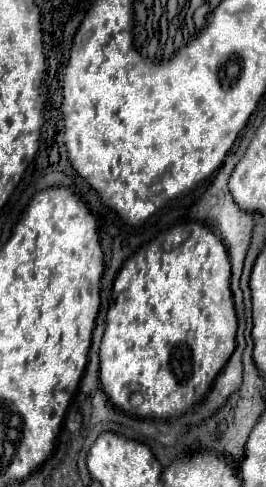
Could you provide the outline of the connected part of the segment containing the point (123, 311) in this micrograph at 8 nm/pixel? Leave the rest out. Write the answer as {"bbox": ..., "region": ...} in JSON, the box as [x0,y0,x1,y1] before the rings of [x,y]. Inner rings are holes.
{"bbox":[100,222,236,418],"region":[[[188,222],[188,228],[186,226],[174,226],[168,232],[164,232],[162,236],[158,236],[156,240],[144,244],[136,252],[134,258],[126,260],[124,266],[120,268],[116,280],[114,280],[112,304],[110,304],[108,314],[106,314],[106,330],[104,330],[104,338],[102,338],[102,346],[100,346],[100,384],[102,384],[108,400],[132,416],[170,418],[170,416],[182,414],[190,406],[194,406],[198,400],[202,400],[204,392],[212,386],[214,378],[228,362],[230,354],[234,352],[234,334],[236,334],[236,314],[234,314],[234,302],[232,302],[232,292],[230,292],[230,260],[228,260],[228,252],[224,248],[224,242],[214,234],[212,228],[208,228],[200,222]],[[174,370],[184,370],[184,384],[176,378]]]}

